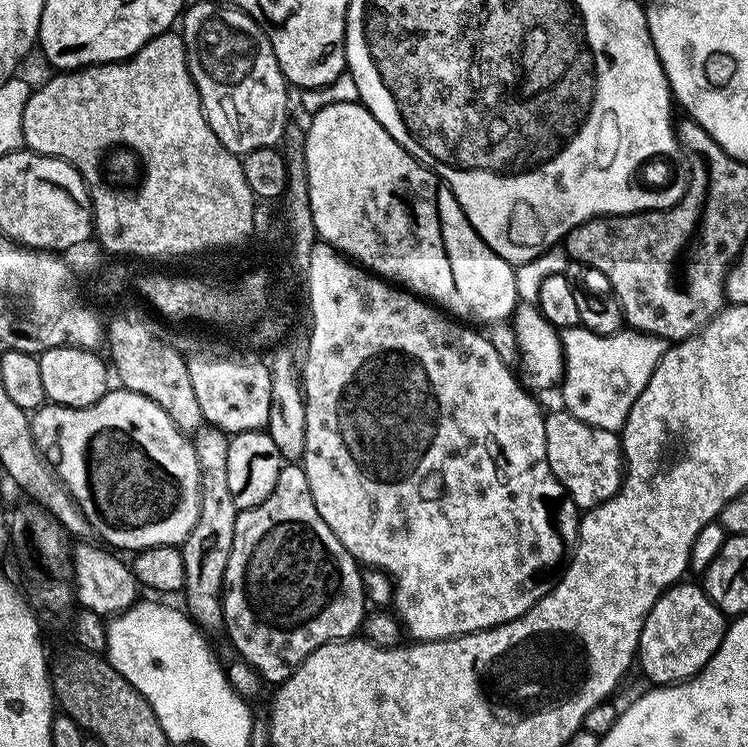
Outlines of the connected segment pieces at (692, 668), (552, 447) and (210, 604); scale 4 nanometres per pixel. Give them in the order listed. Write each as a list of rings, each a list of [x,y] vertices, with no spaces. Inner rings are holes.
[[[677,582],[654,602],[642,626],[639,659],[644,659],[644,672],[656,686],[675,684],[696,676],[718,650],[726,631],[726,616],[699,583]]]
[[[567,410],[548,412],[544,418],[546,426],[546,458],[550,462],[550,470],[564,485],[565,493],[571,503],[576,505],[580,500],[588,500],[588,509],[592,508],[592,500],[596,496],[606,499],[616,495],[622,487],[624,479],[624,460],[616,460],[622,451],[622,440],[617,433],[582,422]],[[596,440],[596,444],[592,444]]]
[[[211,426],[197,433],[195,449],[200,463],[200,513],[194,530],[190,530],[182,545],[182,597],[188,603],[186,612],[196,627],[208,634],[224,628],[224,575],[226,562],[230,562],[230,546],[234,546],[234,522],[238,511],[234,506],[234,498],[230,498],[230,485],[226,478],[229,439],[229,433]]]

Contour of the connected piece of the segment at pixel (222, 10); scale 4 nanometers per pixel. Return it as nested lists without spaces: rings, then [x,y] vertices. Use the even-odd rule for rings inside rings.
[[[196,4],[193,8],[191,5],[182,16],[182,35],[184,48],[188,51],[188,69],[192,81],[196,83],[200,105],[204,108],[210,130],[214,130],[218,142],[222,142],[226,150],[242,158],[247,152],[279,145],[279,140],[284,136],[284,127],[288,124],[290,85],[278,66],[278,58],[274,58],[272,43],[263,27],[239,8],[220,4]]]

